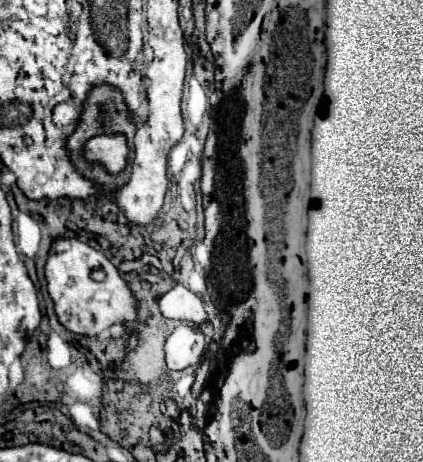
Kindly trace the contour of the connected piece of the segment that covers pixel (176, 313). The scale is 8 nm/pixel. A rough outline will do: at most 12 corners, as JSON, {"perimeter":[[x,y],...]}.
{"perimeter":[[176,284],[158,304],[164,318],[196,326],[210,320],[204,302]]}

